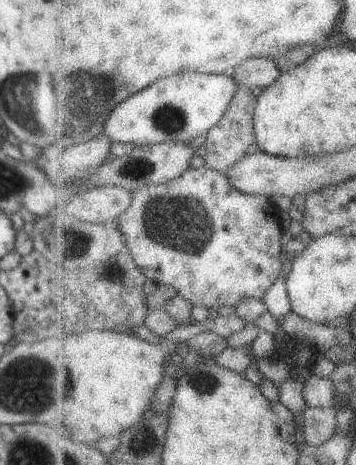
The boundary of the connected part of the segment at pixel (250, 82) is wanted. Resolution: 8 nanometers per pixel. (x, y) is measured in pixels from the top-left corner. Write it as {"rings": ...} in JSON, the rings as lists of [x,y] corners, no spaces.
{"rings":[[[250,59],[246,65],[236,69],[234,79],[241,86],[266,90],[282,77],[283,71],[274,59]]]}

